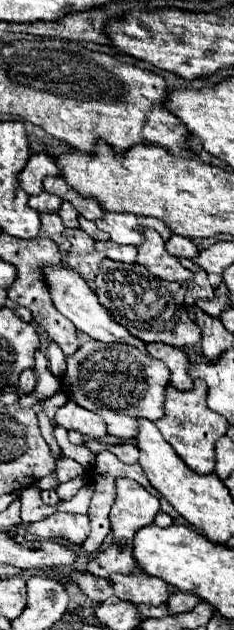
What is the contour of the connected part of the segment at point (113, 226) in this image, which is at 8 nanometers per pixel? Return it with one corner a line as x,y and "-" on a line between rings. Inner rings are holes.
106,211
102,219
94,221
98,229
110,233
110,239
120,245
140,245
142,243
142,227
156,229
164,241
172,237
172,231
156,217
138,217
134,213
110,213

